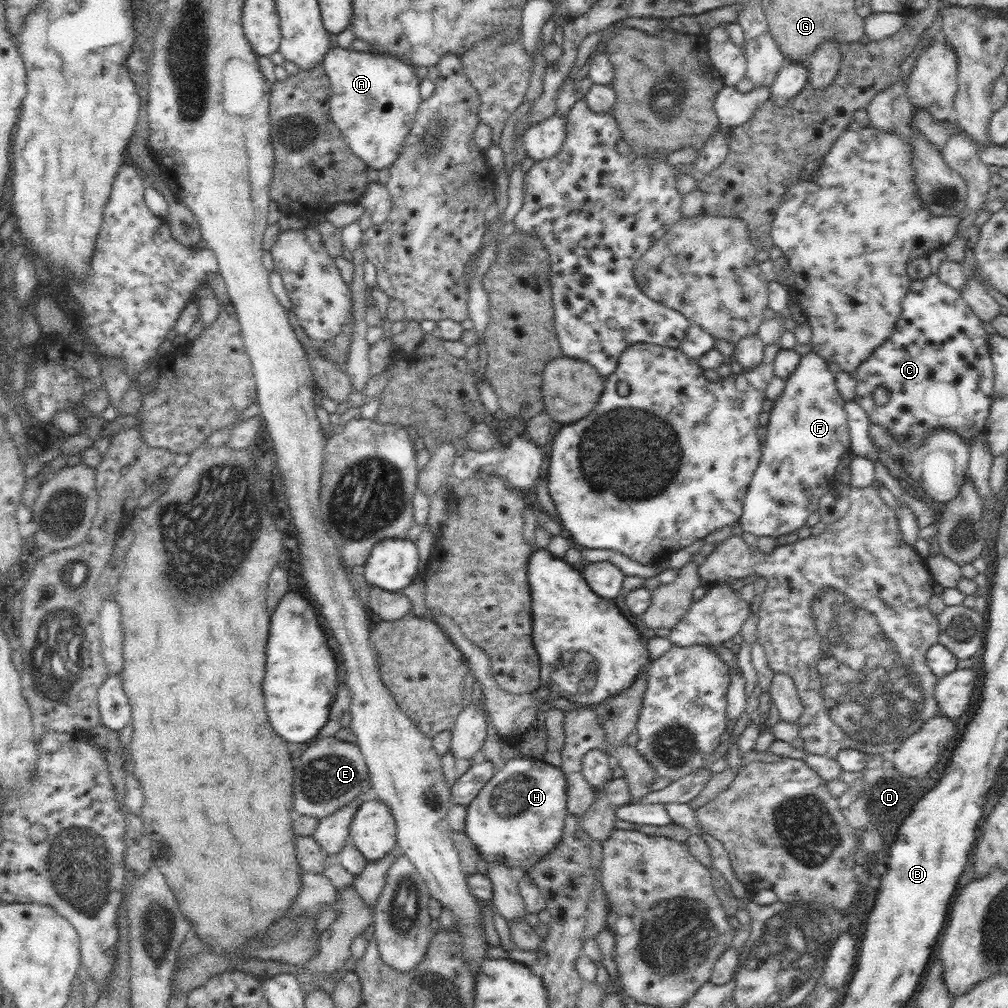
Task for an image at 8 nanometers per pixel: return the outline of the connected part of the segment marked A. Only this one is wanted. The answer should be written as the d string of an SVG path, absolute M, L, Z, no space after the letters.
M332 47L326 53L322 64L331 84L329 112L348 147L369 169L379 171L390 168L402 153L404 139L410 133L419 104L423 101L420 97L422 78L416 75L414 66L394 55L380 55L342 47Z

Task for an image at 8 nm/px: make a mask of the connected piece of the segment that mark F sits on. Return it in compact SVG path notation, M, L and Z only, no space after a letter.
M811 351L801 357L796 370L786 382L780 398L773 403L769 411L767 437L762 447L761 461L751 478L738 522L744 531L757 537L776 538L798 532L806 524L807 518L817 510L821 496L828 490L836 467L850 446L845 401L839 393L835 374L830 372L827 361Z

